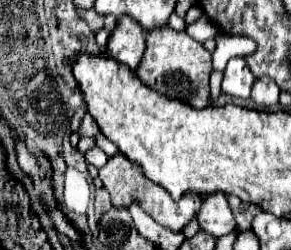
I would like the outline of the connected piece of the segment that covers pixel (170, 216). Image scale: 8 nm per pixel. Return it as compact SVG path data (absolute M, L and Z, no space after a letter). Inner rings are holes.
M115 153L113 157L107 159L107 163L103 165L103 169L99 169L99 179L103 181L103 187L109 191L111 195L111 203L117 209L129 209L133 201L139 203L139 207L151 215L159 225L171 229L171 231L181 231L185 227L185 223L189 219L193 219L201 207L201 195L193 195L193 191L189 191L189 195L181 195L179 201L173 201L169 191L165 191L161 185L153 183L151 179L147 179L143 175L143 171L139 167L135 167L135 163L131 163L125 155Z

